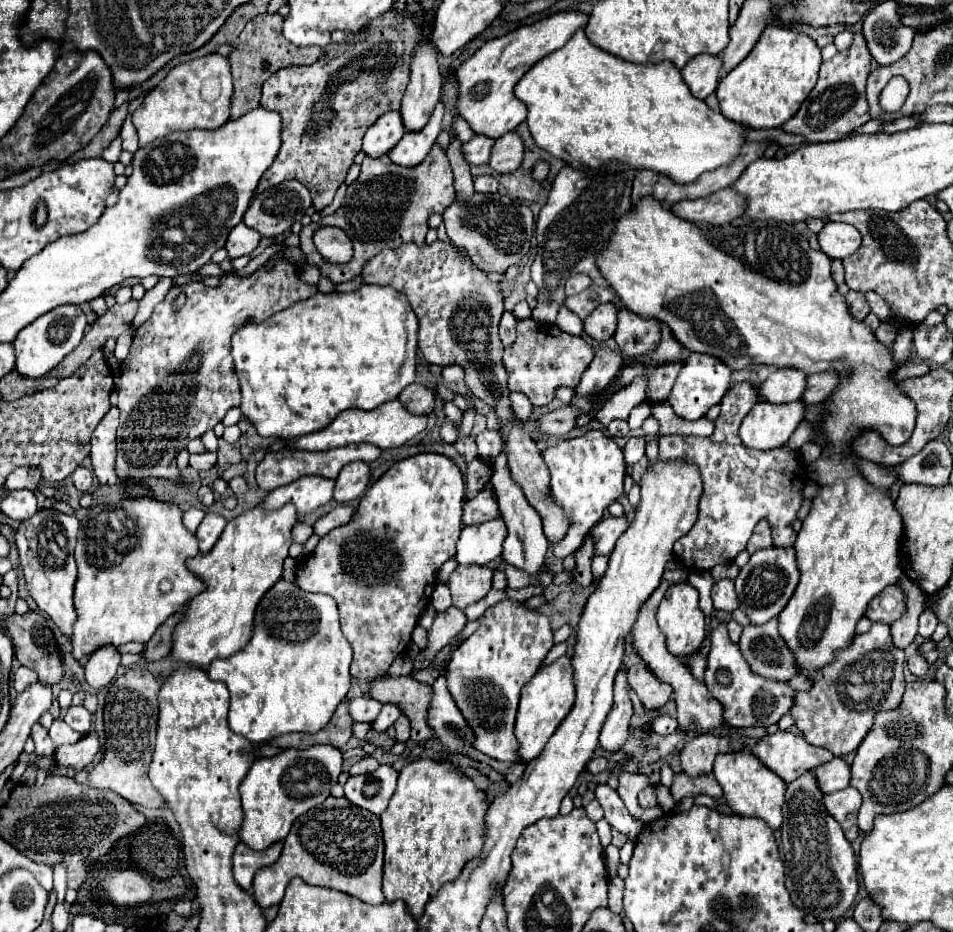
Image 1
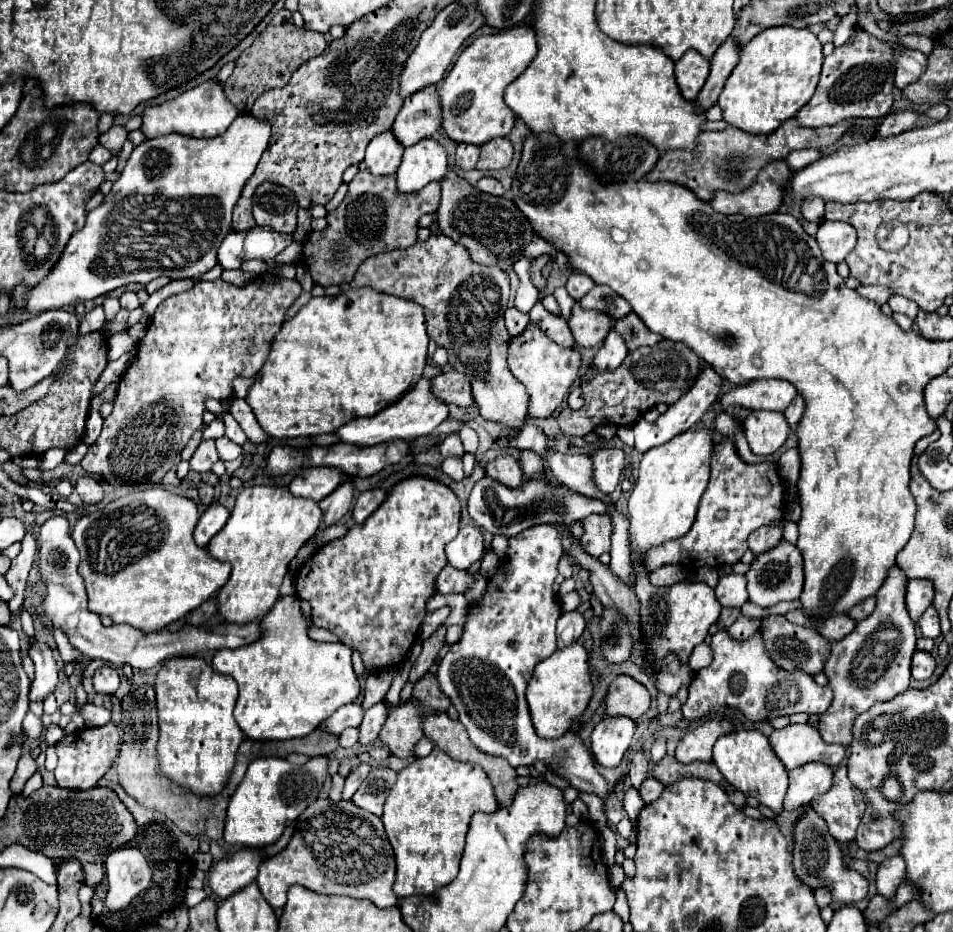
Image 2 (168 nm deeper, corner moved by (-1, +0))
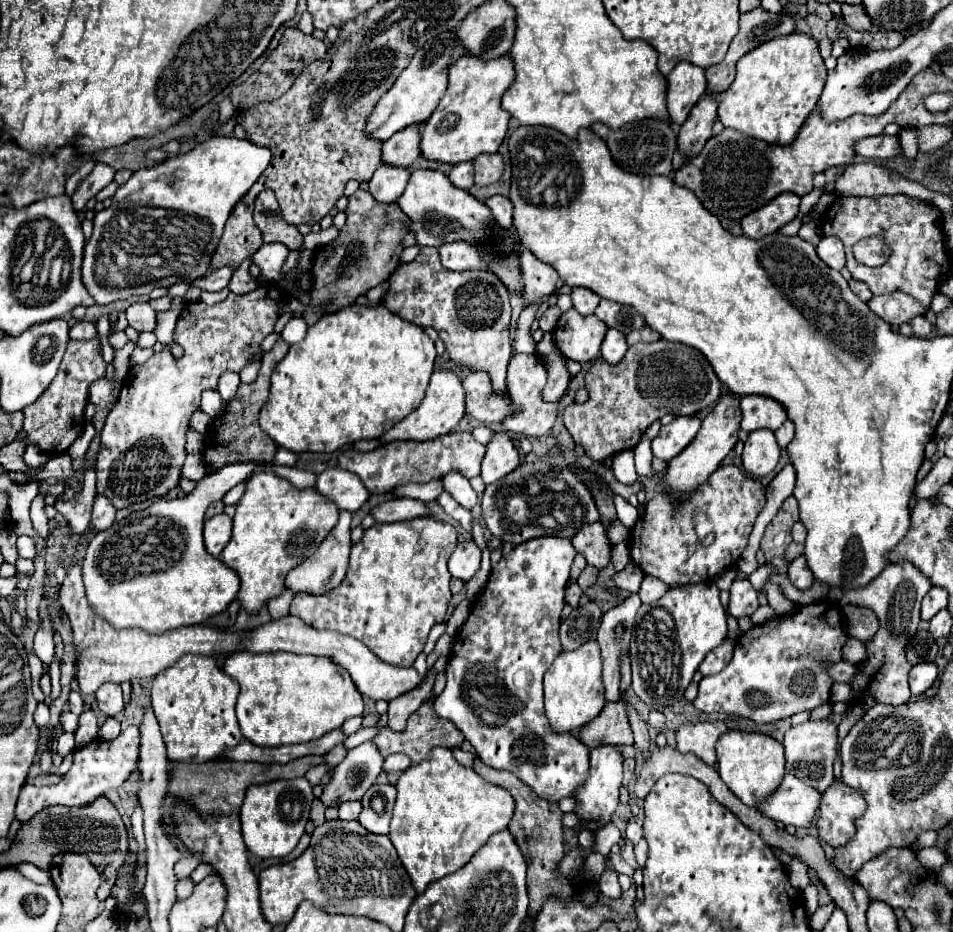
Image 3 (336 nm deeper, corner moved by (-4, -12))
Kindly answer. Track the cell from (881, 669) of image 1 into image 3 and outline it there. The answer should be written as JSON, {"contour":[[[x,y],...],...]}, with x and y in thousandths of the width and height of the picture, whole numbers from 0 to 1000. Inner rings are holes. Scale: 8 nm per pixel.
{"contour":[[[934,603],[911,629],[905,629],[905,633],[888,633],[888,635],[871,633],[873,644],[890,644],[890,648],[913,652],[923,665],[923,674],[919,682],[909,691],[911,706],[905,712],[900,712],[900,721],[894,730],[896,745],[900,751],[905,751],[909,762],[921,753],[944,758],[955,751],[957,747],[953,738],[955,712],[949,704],[949,693],[961,680],[965,667],[965,646],[976,631],[978,624],[974,624],[974,620],[970,620],[970,616],[965,616],[961,607],[957,607],[957,603],[942,603],[942,605]]]}

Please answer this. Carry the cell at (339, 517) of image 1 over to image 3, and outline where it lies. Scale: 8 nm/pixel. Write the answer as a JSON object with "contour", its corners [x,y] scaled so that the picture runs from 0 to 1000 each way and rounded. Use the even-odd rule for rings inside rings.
{"contour":[[[413,534],[413,536],[401,539],[388,552],[395,556],[395,560],[422,560],[422,558],[434,558],[443,554],[447,556],[451,554],[451,547],[443,536]]]}

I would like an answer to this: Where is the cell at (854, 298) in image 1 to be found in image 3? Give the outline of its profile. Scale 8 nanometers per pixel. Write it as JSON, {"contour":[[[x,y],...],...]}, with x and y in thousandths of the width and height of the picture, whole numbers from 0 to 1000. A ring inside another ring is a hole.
{"contour":[[[936,313],[932,318],[917,318],[911,324],[911,328],[917,337],[928,341],[928,345],[942,348],[942,350],[957,343],[959,339],[972,337],[972,333],[970,333],[970,328],[965,328],[965,324],[961,324],[957,318],[946,315],[946,313]]]}

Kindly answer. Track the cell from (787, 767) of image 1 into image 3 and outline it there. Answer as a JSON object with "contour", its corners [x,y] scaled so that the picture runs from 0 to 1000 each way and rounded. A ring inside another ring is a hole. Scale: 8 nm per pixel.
{"contour":[[[848,773],[844,777],[829,779],[821,798],[825,805],[825,826],[854,843],[854,848],[869,848],[869,843],[875,839],[873,822],[879,807],[879,779],[871,773]]]}

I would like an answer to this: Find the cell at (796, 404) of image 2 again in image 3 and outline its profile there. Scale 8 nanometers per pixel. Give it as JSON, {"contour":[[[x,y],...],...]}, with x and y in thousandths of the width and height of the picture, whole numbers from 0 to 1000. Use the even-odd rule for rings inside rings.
{"contour":[[[825,451],[812,466],[814,466],[814,474],[816,474],[816,479],[818,479],[818,481],[825,481],[827,474],[831,472],[831,468],[833,468],[833,455],[831,455],[829,451]]]}

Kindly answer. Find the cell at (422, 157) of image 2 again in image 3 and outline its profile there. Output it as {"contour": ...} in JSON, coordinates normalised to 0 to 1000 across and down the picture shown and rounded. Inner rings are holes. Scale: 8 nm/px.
{"contour":[[[437,182],[430,189],[430,195],[424,204],[424,208],[418,215],[418,221],[422,227],[430,234],[430,249],[437,253],[437,264],[464,264],[468,260],[481,260],[491,258],[495,264],[504,268],[504,277],[512,281],[512,290],[518,292],[535,315],[541,315],[546,320],[546,311],[550,311],[550,305],[546,303],[546,270],[539,268],[533,273],[533,281],[518,281],[520,273],[512,268],[512,264],[518,258],[518,247],[525,245],[525,240],[516,234],[516,227],[510,219],[493,210],[491,206],[478,202],[472,197],[472,193],[458,182]],[[464,238],[464,240],[460,240]]]}

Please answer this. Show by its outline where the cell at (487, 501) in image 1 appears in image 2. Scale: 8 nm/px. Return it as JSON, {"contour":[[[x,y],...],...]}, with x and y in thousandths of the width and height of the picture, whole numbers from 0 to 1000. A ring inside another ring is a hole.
{"contour":[[[507,511],[492,530],[492,554],[496,556],[498,564],[515,571],[515,573],[528,573],[528,575],[540,575],[561,562],[601,562],[605,558],[612,558],[620,549],[637,552],[637,541],[631,536],[610,534],[608,530],[599,530],[595,534],[593,543],[593,526],[584,524],[582,517],[570,519],[570,517],[549,517],[547,526],[534,526],[528,519],[519,517],[513,511]]]}

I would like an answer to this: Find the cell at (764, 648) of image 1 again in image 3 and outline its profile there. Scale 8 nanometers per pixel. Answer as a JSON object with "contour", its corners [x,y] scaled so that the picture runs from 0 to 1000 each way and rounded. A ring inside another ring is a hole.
{"contour":[[[879,710],[879,712],[869,712],[869,723],[875,727],[875,732],[892,732],[898,723],[898,715],[892,710]]]}

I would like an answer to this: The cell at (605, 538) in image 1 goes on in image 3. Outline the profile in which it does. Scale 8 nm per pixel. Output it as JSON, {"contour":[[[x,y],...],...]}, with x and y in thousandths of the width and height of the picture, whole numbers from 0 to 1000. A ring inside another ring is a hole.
{"contour":[[[630,560],[613,564],[609,571],[604,571],[604,575],[600,575],[598,582],[604,588],[604,592],[615,599],[619,607],[634,609],[640,603],[640,584]]]}

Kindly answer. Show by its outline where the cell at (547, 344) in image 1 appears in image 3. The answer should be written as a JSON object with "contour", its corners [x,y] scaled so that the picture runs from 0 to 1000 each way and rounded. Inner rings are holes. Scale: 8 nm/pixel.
{"contour":[[[544,380],[535,386],[533,421],[535,421],[535,427],[537,427],[539,436],[546,438],[546,442],[527,453],[529,461],[544,464],[544,466],[550,466],[550,468],[567,468],[567,466],[575,466],[579,461],[579,455],[583,451],[583,442],[586,442],[586,431],[575,433],[575,431],[569,429],[569,416],[573,414],[573,406],[575,406],[575,399],[573,399],[573,393],[569,391],[565,380],[558,380],[558,382]]]}

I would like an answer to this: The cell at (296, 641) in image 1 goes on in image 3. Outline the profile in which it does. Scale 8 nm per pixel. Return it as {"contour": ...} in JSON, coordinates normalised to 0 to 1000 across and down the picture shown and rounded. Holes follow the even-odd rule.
{"contour":[[[243,702],[235,721],[252,734],[248,766],[258,794],[269,800],[296,800],[332,794],[361,777],[367,768],[380,768],[382,755],[367,723],[344,710],[315,702]]]}

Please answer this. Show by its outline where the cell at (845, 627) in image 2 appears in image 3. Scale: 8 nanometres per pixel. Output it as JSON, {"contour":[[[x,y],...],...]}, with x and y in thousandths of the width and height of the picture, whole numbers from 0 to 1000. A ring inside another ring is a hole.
{"contour":[[[890,685],[888,693],[886,693],[886,708],[894,710],[894,712],[900,712],[909,706],[909,691],[902,689],[902,687],[896,687],[896,685]]]}

